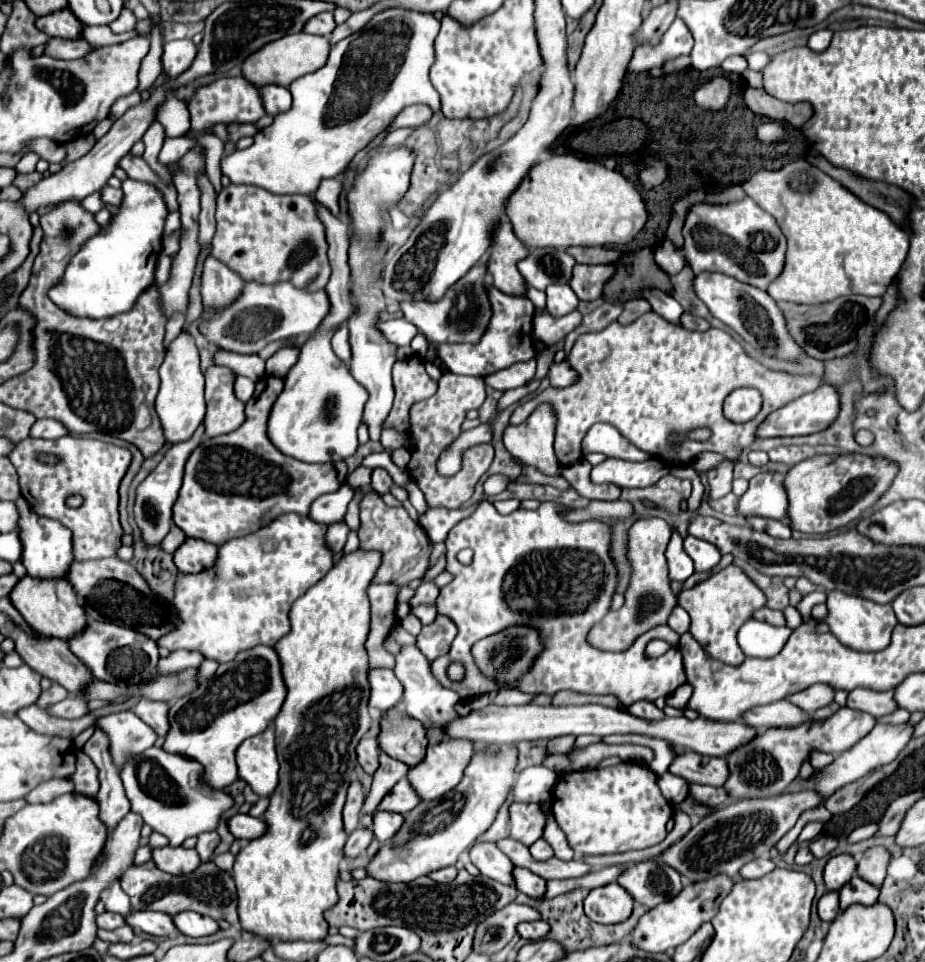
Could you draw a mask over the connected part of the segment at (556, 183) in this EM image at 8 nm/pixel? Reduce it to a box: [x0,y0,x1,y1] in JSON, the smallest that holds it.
[507,153,647,248]

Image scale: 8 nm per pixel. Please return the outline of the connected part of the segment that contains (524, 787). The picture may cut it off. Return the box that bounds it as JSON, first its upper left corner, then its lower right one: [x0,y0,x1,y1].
[515,766,559,802]

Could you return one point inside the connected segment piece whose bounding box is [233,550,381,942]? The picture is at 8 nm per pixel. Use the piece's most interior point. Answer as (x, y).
(285, 879)

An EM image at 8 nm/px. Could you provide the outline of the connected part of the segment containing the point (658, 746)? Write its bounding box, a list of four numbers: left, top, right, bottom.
[603,734,675,776]

